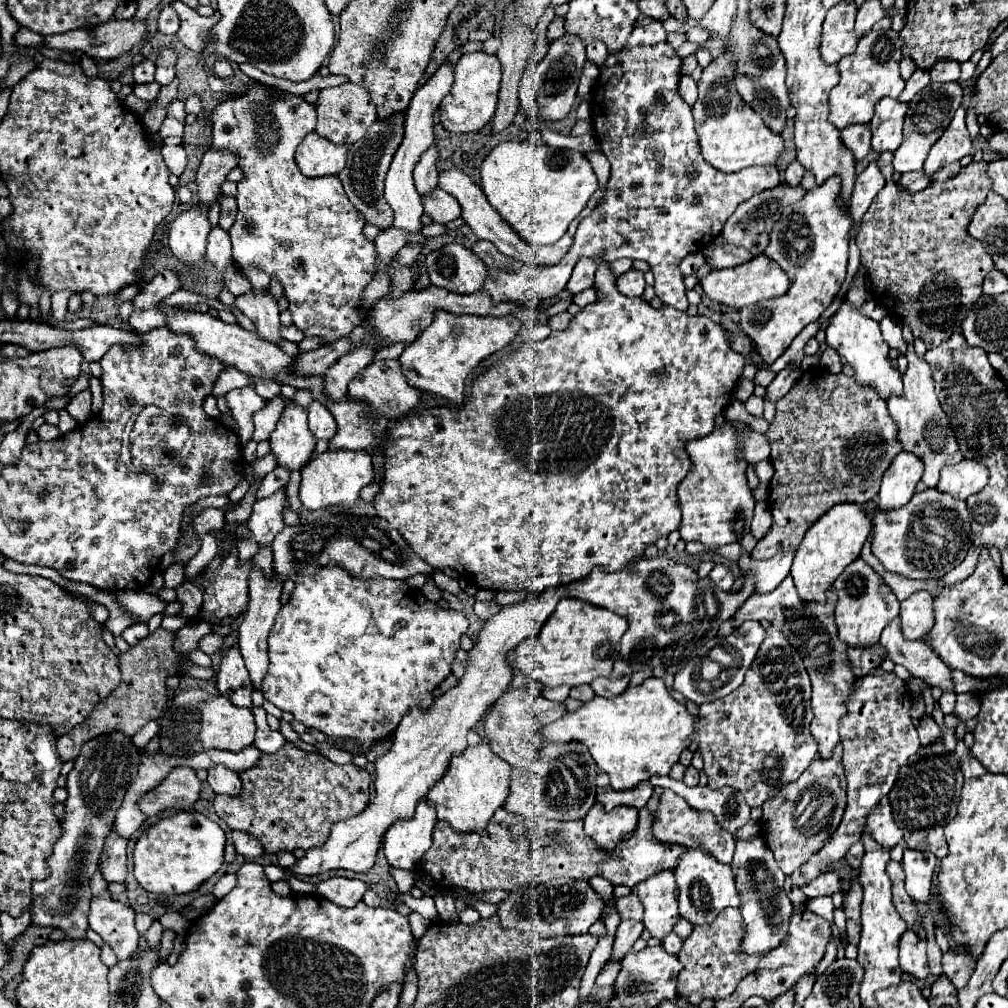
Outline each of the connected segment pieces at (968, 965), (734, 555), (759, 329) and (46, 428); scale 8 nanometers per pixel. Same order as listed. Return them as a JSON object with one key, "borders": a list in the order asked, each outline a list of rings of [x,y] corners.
{"borders":[[[[964,949],[948,951],[942,955],[942,973],[952,981],[956,989],[962,989],[968,983],[974,967],[976,967],[974,957],[968,955]]],[[[730,543],[730,545],[718,547],[718,551],[712,551],[712,553],[718,553],[718,555],[722,555],[722,557],[730,559],[730,561],[738,561],[742,549],[740,549],[740,543]]],[[[830,177],[824,185],[810,189],[802,201],[788,205],[770,233],[764,255],[788,273],[790,289],[784,297],[740,309],[740,327],[754,341],[754,349],[766,365],[774,363],[808,323],[818,321],[846,279],[848,231],[852,219],[848,211],[836,207],[838,193],[840,177]]],[[[44,423],[42,427],[38,427],[36,433],[38,433],[38,439],[40,439],[40,441],[52,441],[52,439],[58,439],[58,437],[62,435],[58,427],[48,425],[48,423]]]]}

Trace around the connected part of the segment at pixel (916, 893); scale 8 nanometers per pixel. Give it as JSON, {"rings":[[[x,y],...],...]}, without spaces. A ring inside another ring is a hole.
{"rings":[[[906,849],[902,867],[906,873],[906,891],[918,903],[926,903],[930,899],[932,877],[936,869],[936,857],[928,851],[914,851]]]}

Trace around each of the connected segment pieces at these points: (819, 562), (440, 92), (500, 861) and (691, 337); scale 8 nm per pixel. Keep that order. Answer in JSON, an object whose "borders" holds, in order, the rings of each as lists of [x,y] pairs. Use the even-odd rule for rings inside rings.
{"borders":[[[[840,503],[832,507],[826,515],[822,515],[804,535],[794,563],[792,563],[792,577],[796,583],[796,589],[800,593],[800,599],[804,601],[816,601],[824,603],[824,593],[832,587],[832,583],[838,579],[838,575],[860,557],[860,551],[870,535],[872,521],[860,511],[860,505],[856,503]]],[[[442,63],[442,67],[428,79],[428,83],[424,87],[420,87],[414,97],[412,97],[412,103],[406,111],[406,133],[404,133],[404,141],[400,145],[400,149],[396,151],[394,159],[392,159],[392,165],[386,173],[386,179],[384,181],[384,197],[387,203],[394,211],[393,226],[399,229],[408,231],[408,241],[420,241],[424,243],[426,237],[420,235],[420,217],[424,213],[424,207],[422,207],[422,199],[420,195],[416,193],[414,189],[414,179],[412,179],[412,171],[416,167],[416,163],[420,161],[420,155],[432,145],[434,141],[434,133],[432,133],[432,125],[434,125],[434,109],[438,109],[440,101],[450,93],[450,87],[454,83],[454,65],[452,63]]],[[[648,807],[640,809],[634,837],[622,841],[614,853],[600,851],[592,839],[582,831],[582,821],[524,821],[508,811],[496,811],[494,819],[482,833],[456,833],[448,823],[436,821],[432,831],[432,847],[422,855],[420,869],[426,871],[434,883],[448,891],[466,887],[472,893],[504,889],[512,891],[522,883],[550,881],[554,877],[590,879],[594,875],[606,877],[612,885],[626,885],[634,889],[640,881],[660,873],[672,871],[686,851],[680,845],[660,843],[652,835],[652,813]]],[[[608,263],[598,265],[594,287],[598,291],[598,301],[584,307],[572,319],[566,331],[552,331],[548,339],[540,343],[524,343],[512,355],[502,357],[488,373],[474,381],[474,397],[466,397],[460,409],[426,409],[424,415],[412,413],[404,416],[404,419],[387,423],[384,436],[387,445],[384,447],[384,483],[374,499],[374,507],[392,529],[400,531],[414,553],[426,559],[426,563],[430,563],[434,569],[450,567],[460,573],[468,585],[480,589],[528,591],[532,595],[540,595],[546,587],[568,585],[576,579],[584,579],[584,575],[588,575],[594,567],[602,567],[608,573],[620,571],[630,561],[640,559],[646,545],[678,527],[680,507],[676,501],[676,487],[692,467],[684,445],[692,439],[708,435],[708,431],[714,429],[714,417],[730,403],[746,359],[730,349],[726,329],[708,317],[692,317],[666,305],[652,309],[642,297],[622,295],[616,289],[616,275]],[[604,383],[612,383],[614,387],[610,391],[602,391],[600,385]]]]}

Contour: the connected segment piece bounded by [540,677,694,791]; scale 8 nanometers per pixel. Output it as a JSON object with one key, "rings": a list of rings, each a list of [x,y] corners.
{"rings":[[[650,677],[642,685],[630,685],[614,699],[594,697],[578,711],[566,713],[540,729],[540,739],[550,743],[584,743],[600,771],[608,773],[612,789],[632,789],[652,775],[668,775],[680,753],[690,747],[694,717],[664,687],[662,679]]]}

